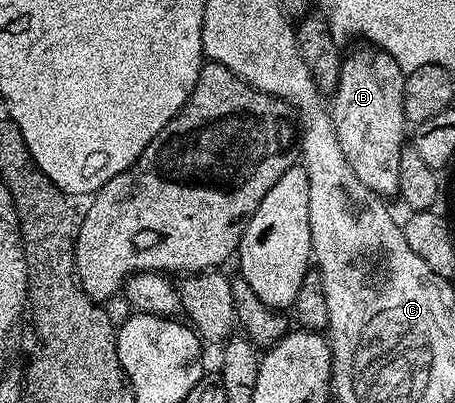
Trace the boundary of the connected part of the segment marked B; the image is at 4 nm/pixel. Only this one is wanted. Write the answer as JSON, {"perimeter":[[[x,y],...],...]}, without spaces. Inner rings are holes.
{"perimeter":[[[368,43],[362,46],[362,49],[357,49],[354,53],[344,54],[338,85],[331,93],[333,126],[337,132],[339,147],[343,147],[343,159],[351,163],[351,171],[355,171],[355,175],[359,175],[359,180],[367,183],[371,191],[375,191],[380,197],[392,199],[398,196],[399,159],[407,141],[407,129],[405,133],[407,120],[403,111],[403,87],[406,74],[399,67],[399,63],[395,63],[395,59],[391,59],[391,55],[387,55],[382,49]]]}

